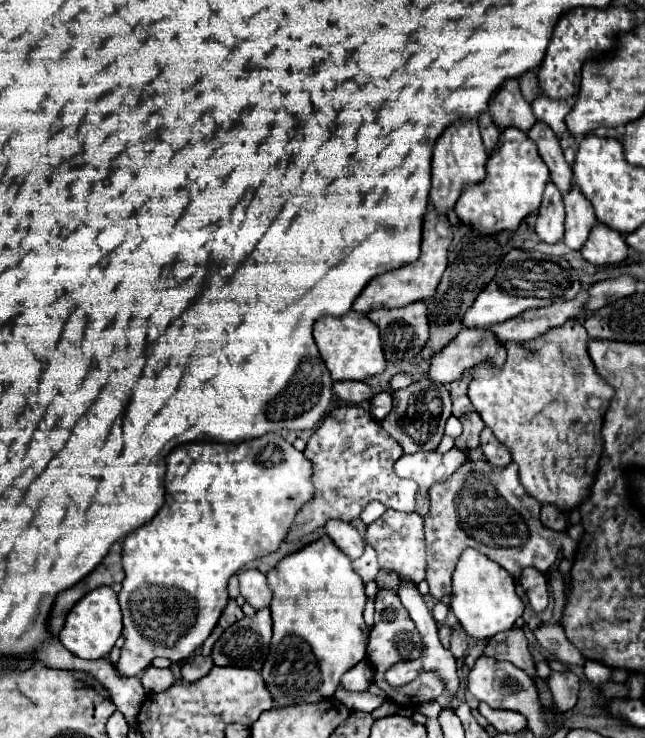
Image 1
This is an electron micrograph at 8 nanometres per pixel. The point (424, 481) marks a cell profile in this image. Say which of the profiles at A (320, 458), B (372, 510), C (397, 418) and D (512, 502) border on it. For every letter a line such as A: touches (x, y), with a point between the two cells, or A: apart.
A: touches (406, 478)
B: apart
C: touches (419, 451)
D: touches (440, 481)

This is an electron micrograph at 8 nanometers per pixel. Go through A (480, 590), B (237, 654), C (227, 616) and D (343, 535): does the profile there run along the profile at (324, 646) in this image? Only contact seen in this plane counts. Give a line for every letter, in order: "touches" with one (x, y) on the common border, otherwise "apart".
A: apart
B: touches (270, 639)
C: apart
D: touches (339, 547)

